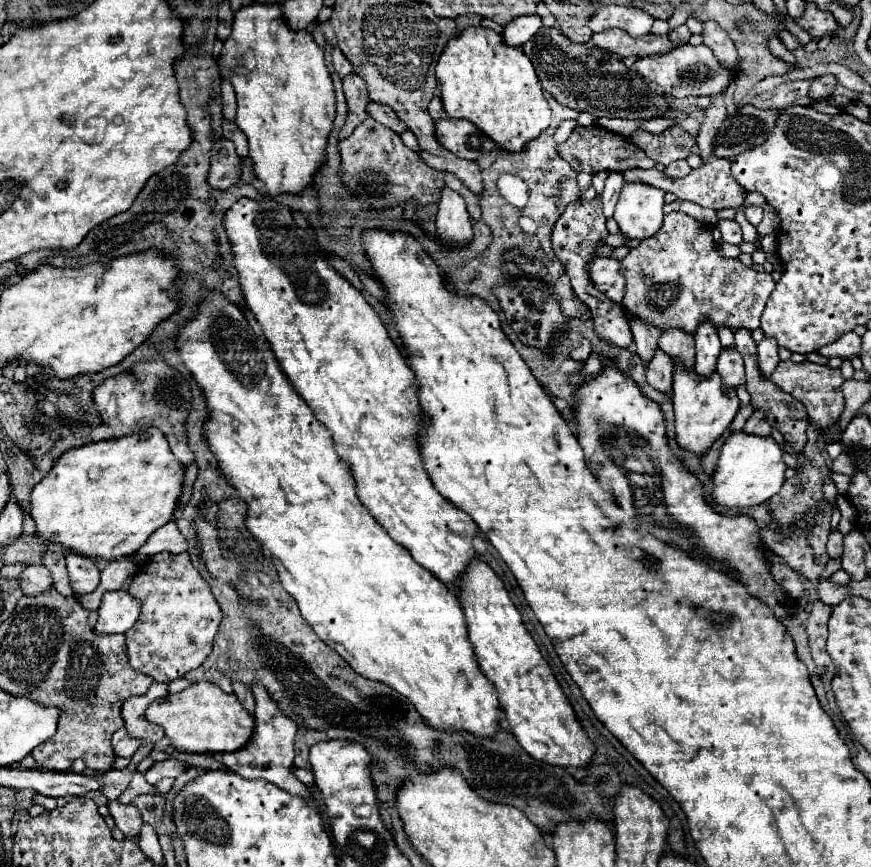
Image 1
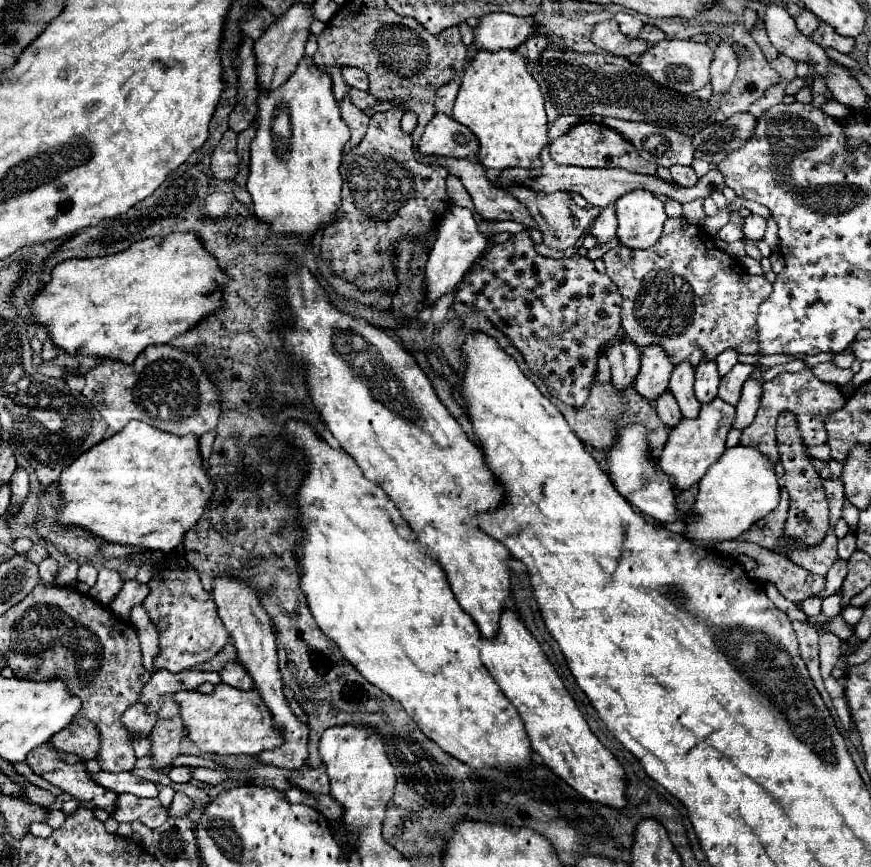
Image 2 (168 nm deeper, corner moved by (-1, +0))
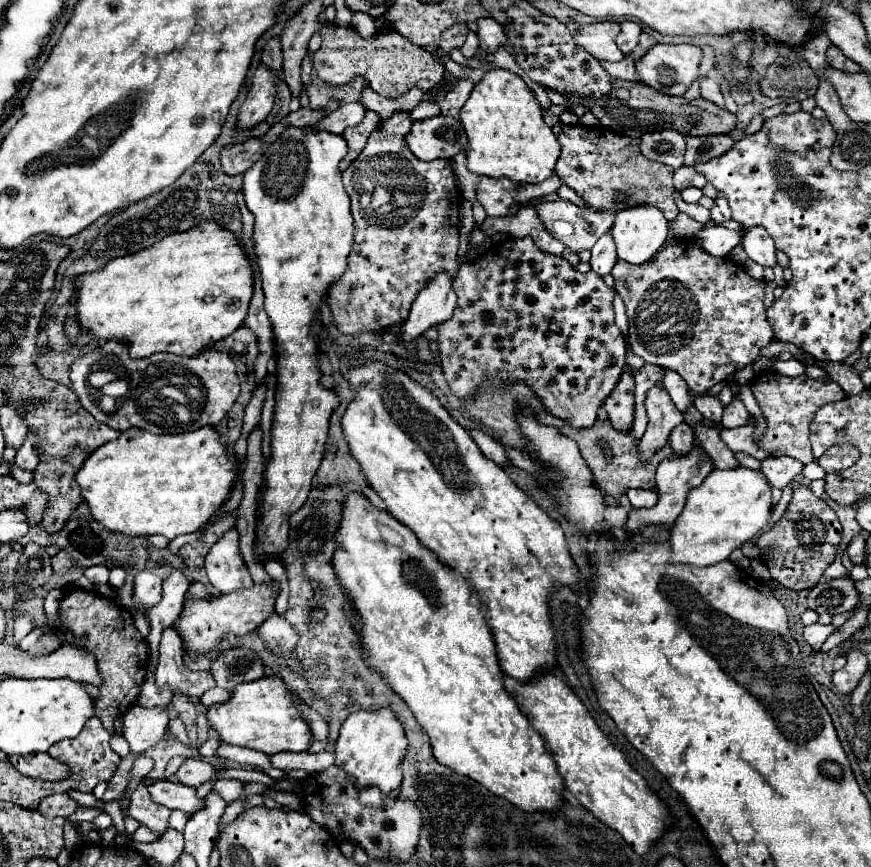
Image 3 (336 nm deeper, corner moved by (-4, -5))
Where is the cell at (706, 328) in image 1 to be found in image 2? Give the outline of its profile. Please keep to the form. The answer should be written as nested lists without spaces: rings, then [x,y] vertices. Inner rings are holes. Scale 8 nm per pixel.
[[[700,363],[696,369],[696,383],[694,383],[694,395],[700,403],[710,403],[718,395],[718,383],[720,375],[716,369],[716,363]]]

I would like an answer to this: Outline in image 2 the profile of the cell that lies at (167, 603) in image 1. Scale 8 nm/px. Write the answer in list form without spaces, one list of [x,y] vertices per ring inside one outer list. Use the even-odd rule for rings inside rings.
[[[174,559],[174,561],[178,561],[178,569],[166,565],[148,583],[150,595],[142,605],[150,613],[150,619],[154,619],[154,623],[158,625],[158,633],[160,633],[162,651],[156,657],[154,667],[178,673],[212,659],[230,639],[216,611],[216,603],[212,595],[204,591],[200,583],[198,571],[182,559]]]

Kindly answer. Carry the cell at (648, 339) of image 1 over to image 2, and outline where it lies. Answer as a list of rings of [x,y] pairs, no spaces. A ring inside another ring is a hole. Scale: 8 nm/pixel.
[[[644,347],[642,369],[634,381],[636,391],[648,401],[656,401],[664,391],[668,391],[668,379],[672,377],[674,365],[668,361],[668,355],[660,347]]]

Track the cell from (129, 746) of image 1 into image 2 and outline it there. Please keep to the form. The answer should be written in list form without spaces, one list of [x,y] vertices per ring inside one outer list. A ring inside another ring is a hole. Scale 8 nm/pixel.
[[[136,703],[132,705],[124,715],[122,715],[122,721],[130,733],[130,739],[134,739],[136,735],[148,735],[156,723],[156,715],[150,715],[144,711],[144,705],[142,703]]]

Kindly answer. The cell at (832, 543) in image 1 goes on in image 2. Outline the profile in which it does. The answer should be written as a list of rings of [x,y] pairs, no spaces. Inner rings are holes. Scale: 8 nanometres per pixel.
[[[838,559],[834,565],[832,565],[832,569],[828,571],[828,575],[826,575],[826,585],[824,585],[824,591],[820,591],[820,599],[824,599],[824,597],[830,597],[830,595],[834,595],[834,593],[838,593],[840,589],[842,589],[842,583],[844,583],[844,579],[846,579],[846,561],[842,561],[842,559]]]

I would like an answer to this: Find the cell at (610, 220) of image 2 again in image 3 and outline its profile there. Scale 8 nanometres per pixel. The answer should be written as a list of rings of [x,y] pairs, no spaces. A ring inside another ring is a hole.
[[[605,232],[597,244],[591,248],[591,268],[599,274],[599,276],[605,276],[611,272],[615,260],[617,260],[617,252],[615,252],[615,242],[613,242],[613,236],[611,232]]]

